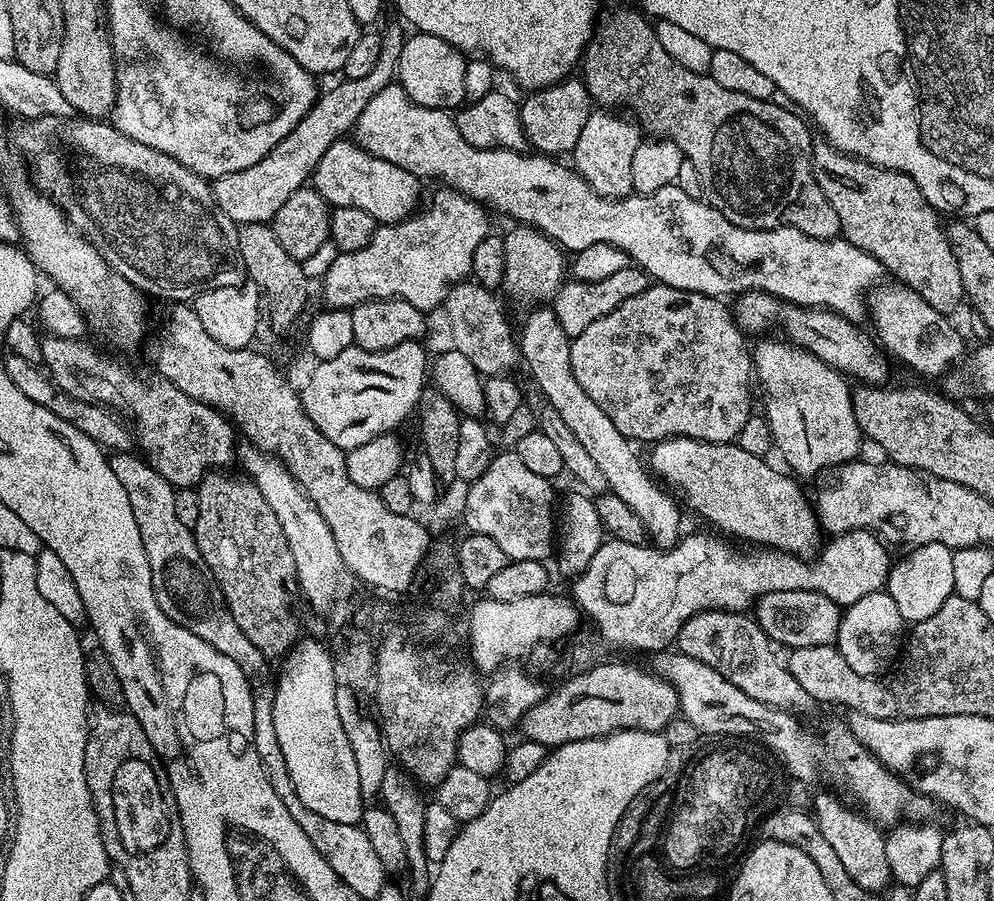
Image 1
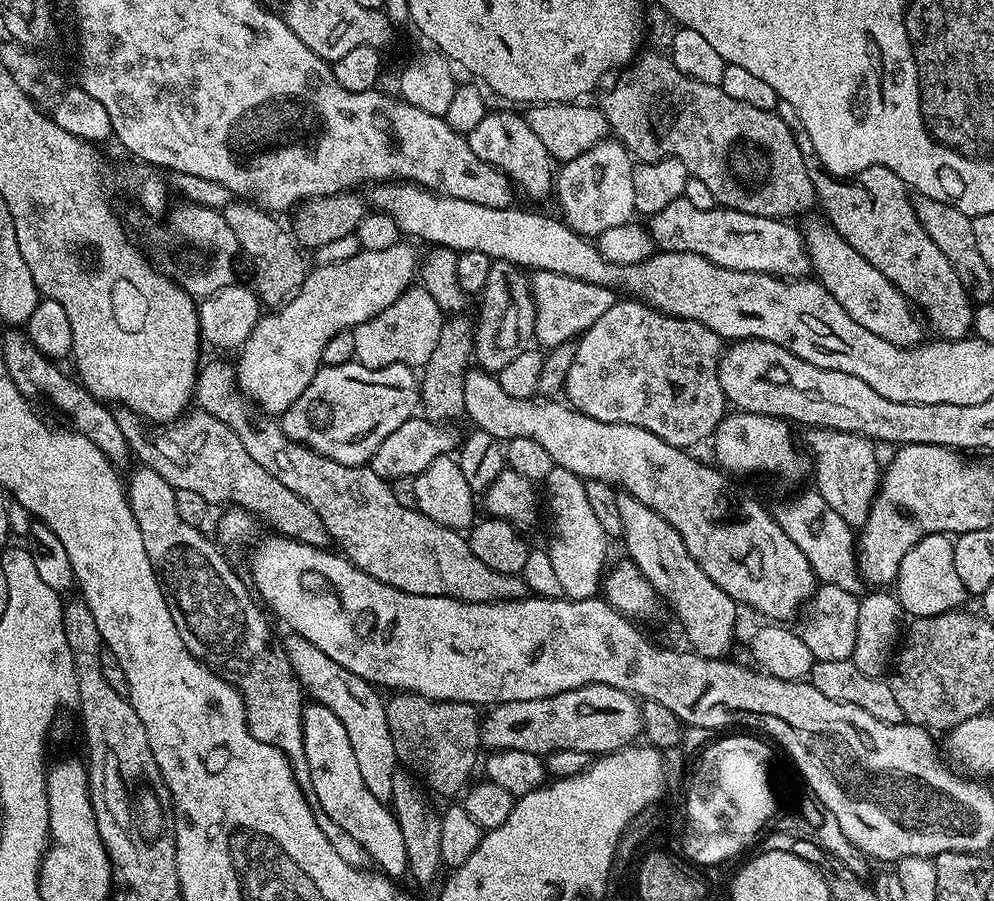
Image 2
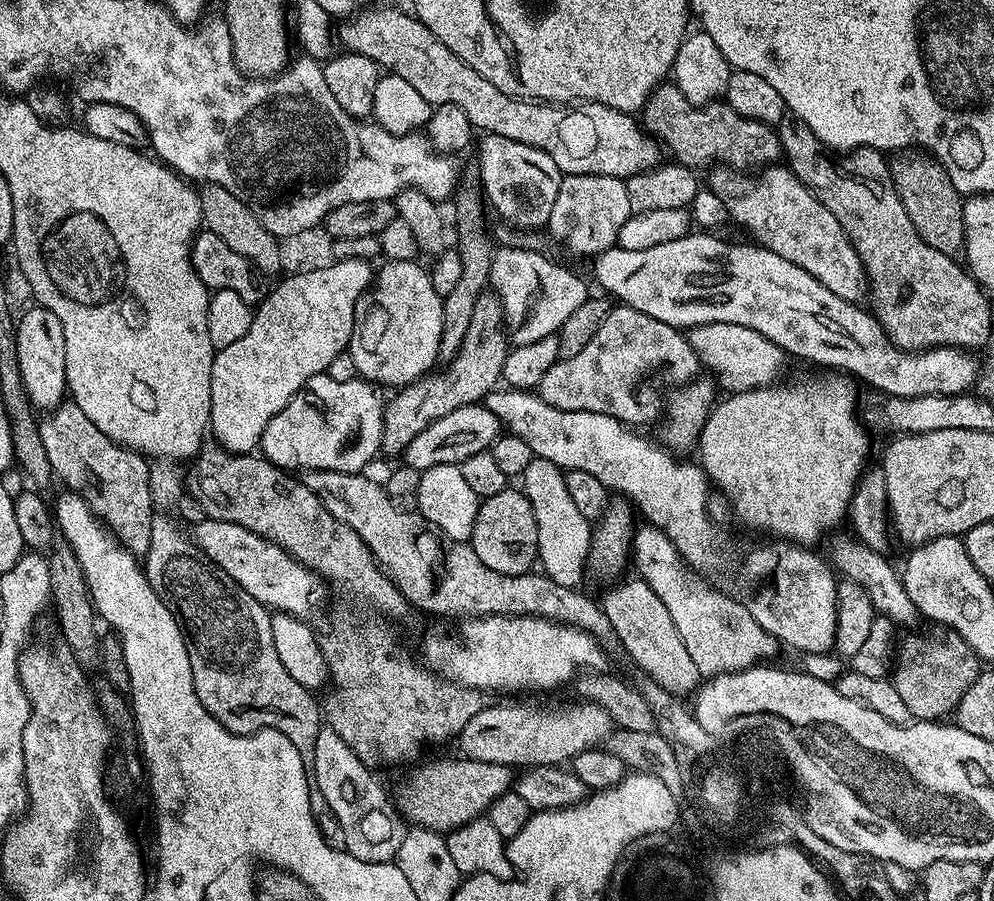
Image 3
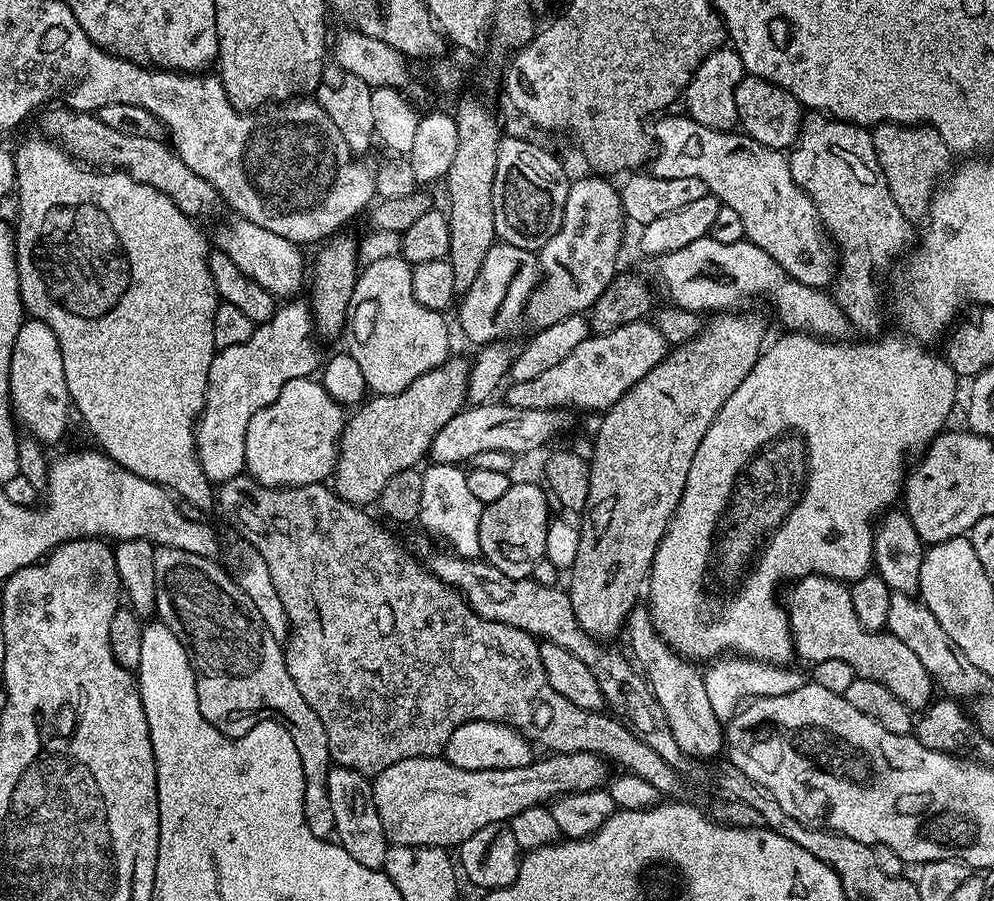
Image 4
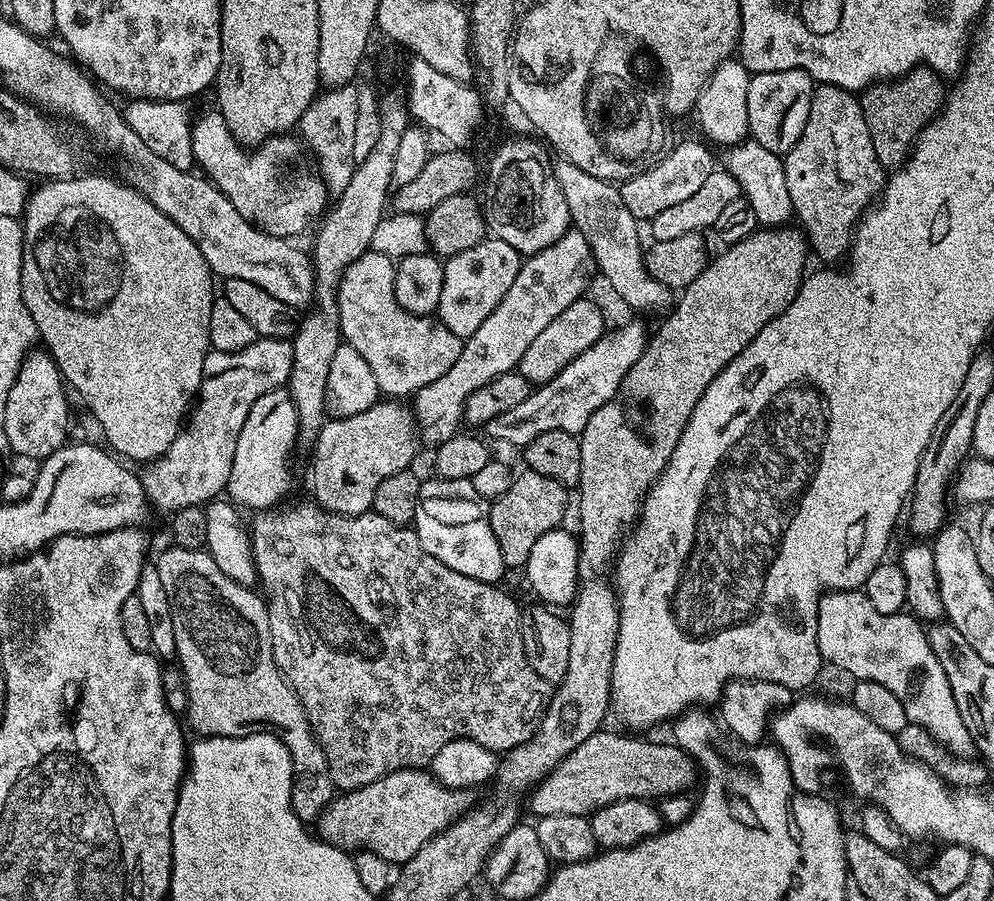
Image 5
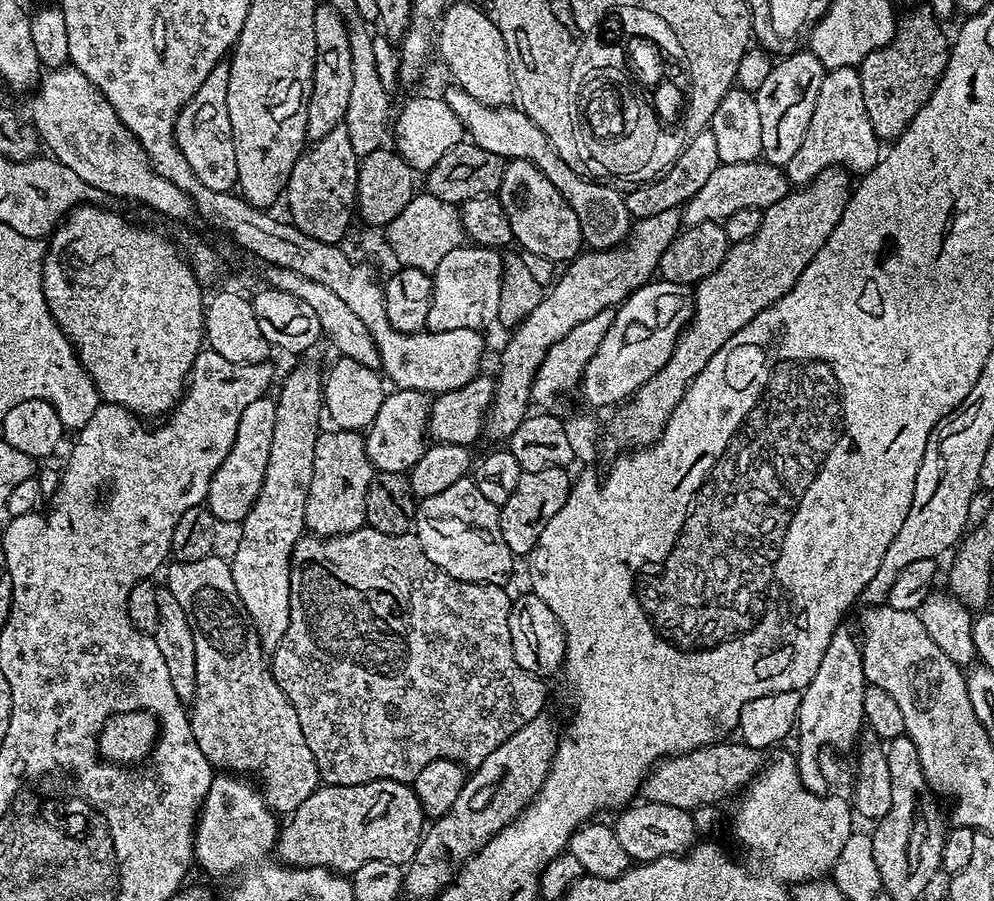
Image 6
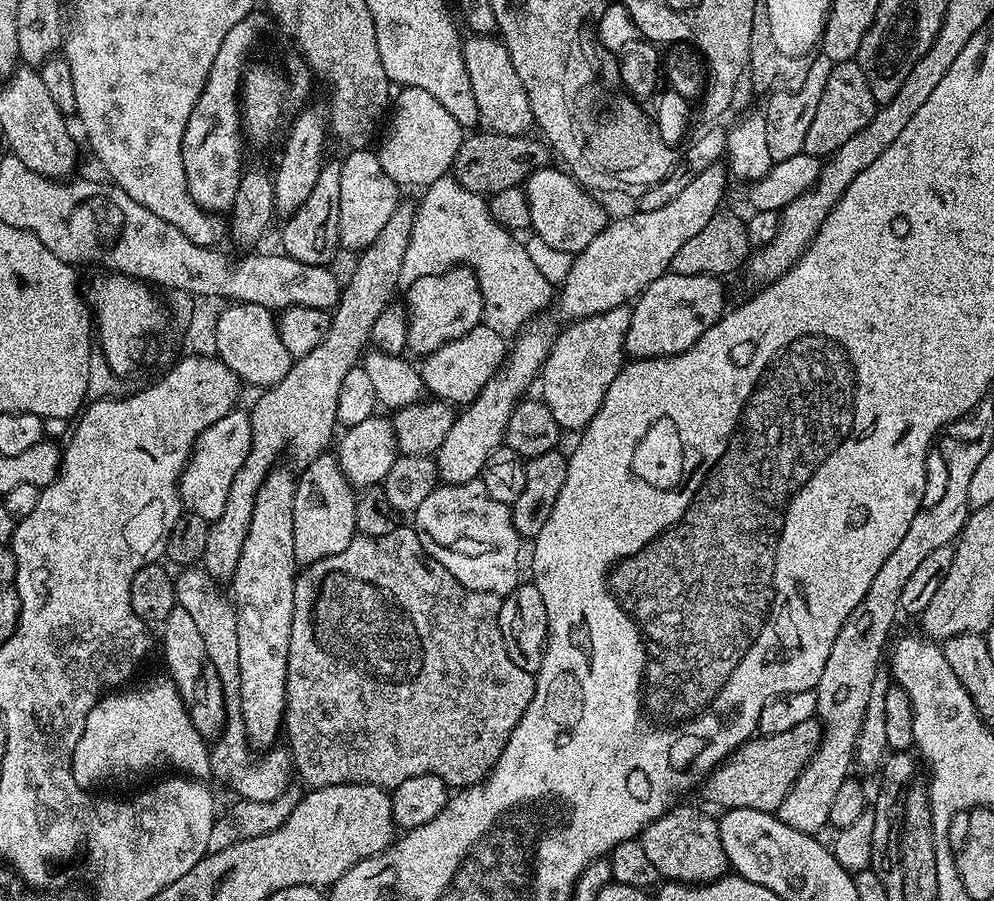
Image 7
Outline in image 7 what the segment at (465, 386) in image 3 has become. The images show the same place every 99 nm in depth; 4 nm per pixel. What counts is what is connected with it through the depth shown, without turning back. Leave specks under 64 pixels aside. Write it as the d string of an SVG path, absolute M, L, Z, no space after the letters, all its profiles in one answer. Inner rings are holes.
M335 455L316 456L301 472L304 473L299 473L294 490L294 554L297 565L307 566L324 558L330 558L334 554L342 554L342 550L346 550L346 546L350 546L350 542L356 539L358 492L340 469L340 461Z

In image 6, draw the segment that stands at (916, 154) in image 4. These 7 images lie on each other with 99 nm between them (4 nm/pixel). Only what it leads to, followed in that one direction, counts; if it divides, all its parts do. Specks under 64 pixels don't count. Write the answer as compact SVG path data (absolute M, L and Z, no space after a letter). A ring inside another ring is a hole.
M924 6L906 13L905 16L903 13L896 25L896 37L877 52L871 52L858 66L866 114L870 114L877 140L897 140L914 118L914 114L922 110L930 94L934 94L936 84L946 70L950 51L949 37L944 37L939 23L941 21L936 13Z

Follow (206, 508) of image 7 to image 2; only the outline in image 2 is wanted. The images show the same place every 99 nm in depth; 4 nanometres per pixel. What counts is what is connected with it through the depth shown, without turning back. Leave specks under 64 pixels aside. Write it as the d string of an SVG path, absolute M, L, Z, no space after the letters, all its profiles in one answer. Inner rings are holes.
M359 362L321 366L310 386L306 386L304 393L279 417L280 429L295 444L305 444L310 450L334 462L355 468L367 465L378 446L382 446L382 442L386 442L386 438L390 438L390 434L394 434L402 422L413 419L421 407L418 376L412 372L415 371L406 364L381 368L368 368Z

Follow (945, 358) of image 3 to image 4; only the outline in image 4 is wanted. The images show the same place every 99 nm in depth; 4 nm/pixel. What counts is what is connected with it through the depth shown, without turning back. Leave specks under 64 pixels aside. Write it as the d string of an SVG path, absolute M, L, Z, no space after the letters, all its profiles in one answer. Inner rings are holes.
M709 234L680 250L665 253L655 264L656 276L675 307L697 314L736 310L747 305L744 303L751 296L760 294L768 296L769 302L776 307L785 329L803 330L834 340L844 340L850 331L847 316L827 291L793 280L766 250L754 246L746 238L738 242L718 242Z

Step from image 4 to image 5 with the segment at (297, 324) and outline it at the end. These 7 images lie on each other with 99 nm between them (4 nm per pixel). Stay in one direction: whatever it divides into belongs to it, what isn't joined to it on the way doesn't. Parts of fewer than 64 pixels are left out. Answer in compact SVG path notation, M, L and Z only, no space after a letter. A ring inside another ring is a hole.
M269 336L258 338L250 346L246 346L240 352L218 352L215 350L209 351L206 362L204 363L204 380L200 384L198 399L195 401L194 407L190 412L190 423L176 436L176 441L171 444L165 452L156 460L151 461L147 465L145 472L139 473L140 481L144 487L144 493L148 495L149 505L153 509L156 508L160 512L168 512L168 514L175 514L184 507L194 507L196 505L204 506L209 501L217 499L227 489L228 479L230 478L230 470L234 466L234 446L238 446L238 434L242 434L242 422L246 422L246 414L250 414L250 406L254 406L254 402L258 402L258 398L262 398L262 394L270 394L270 390L275 388L283 388L287 385L288 375L292 369L292 341L275 340Z

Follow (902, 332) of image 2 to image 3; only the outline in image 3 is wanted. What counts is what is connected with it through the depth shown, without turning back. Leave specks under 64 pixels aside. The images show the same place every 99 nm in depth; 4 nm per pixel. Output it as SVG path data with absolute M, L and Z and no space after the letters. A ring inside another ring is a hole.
M768 166L760 174L757 180L744 180L734 185L729 192L726 191L727 182L716 176L710 188L713 192L723 194L729 217L733 221L737 220L761 248L768 248L778 254L778 258L786 258L786 262L801 266L802 270L806 270L844 301L861 301L861 297L867 293L867 276L838 218L834 218L834 214L830 214L830 210L818 202L815 194L792 173L791 168Z

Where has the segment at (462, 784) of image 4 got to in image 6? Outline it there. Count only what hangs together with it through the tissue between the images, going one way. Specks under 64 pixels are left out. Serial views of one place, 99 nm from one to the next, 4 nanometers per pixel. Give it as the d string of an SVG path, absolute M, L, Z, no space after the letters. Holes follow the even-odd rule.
M732 742L707 744L704 748L695 748L692 752L683 752L680 756L661 760L648 773L648 779L642 785L643 795L648 795L645 797L654 804L689 810L707 804L716 806L720 804L719 800L724 800L727 796L735 797L760 775L760 769L766 763L766 756L761 749L751 748L742 742L728 743ZM375 780L358 786L324 784L283 821L274 849L280 863L293 868L356 872L366 862L407 866L426 831L426 817L411 783Z

